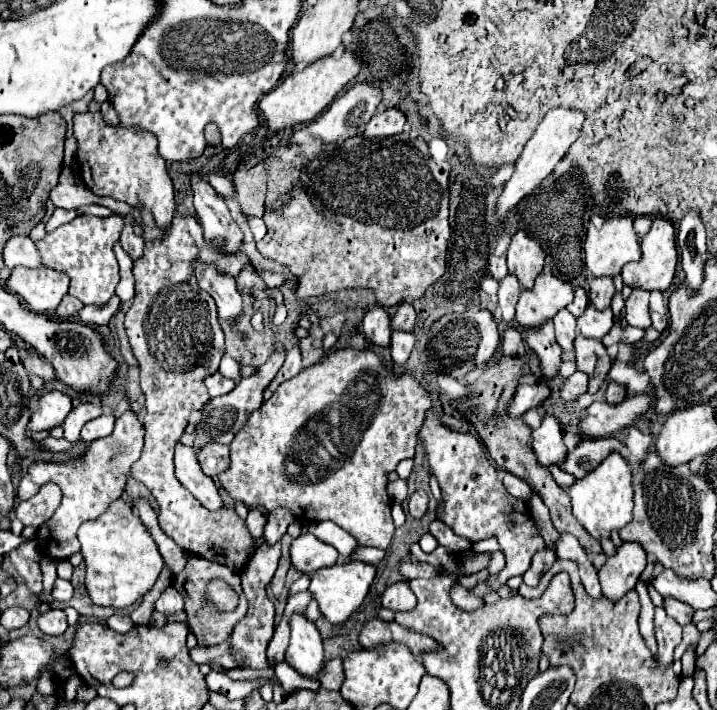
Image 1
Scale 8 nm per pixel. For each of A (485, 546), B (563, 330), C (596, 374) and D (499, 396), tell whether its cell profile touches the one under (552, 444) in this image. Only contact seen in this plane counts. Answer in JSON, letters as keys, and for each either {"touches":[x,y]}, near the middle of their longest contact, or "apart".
{"A":"apart","B":"apart","C":"apart","D":{"touches":[535,452]}}

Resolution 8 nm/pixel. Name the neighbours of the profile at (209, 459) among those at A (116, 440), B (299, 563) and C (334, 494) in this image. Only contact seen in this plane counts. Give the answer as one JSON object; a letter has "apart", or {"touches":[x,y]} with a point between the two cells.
{"A":"apart","B":"apart","C":{"touches":[228,460]}}

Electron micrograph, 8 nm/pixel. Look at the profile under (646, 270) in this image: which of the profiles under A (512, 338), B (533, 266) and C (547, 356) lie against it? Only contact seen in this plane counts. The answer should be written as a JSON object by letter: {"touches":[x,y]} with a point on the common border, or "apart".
{"A":"apart","B":"apart","C":"apart"}

